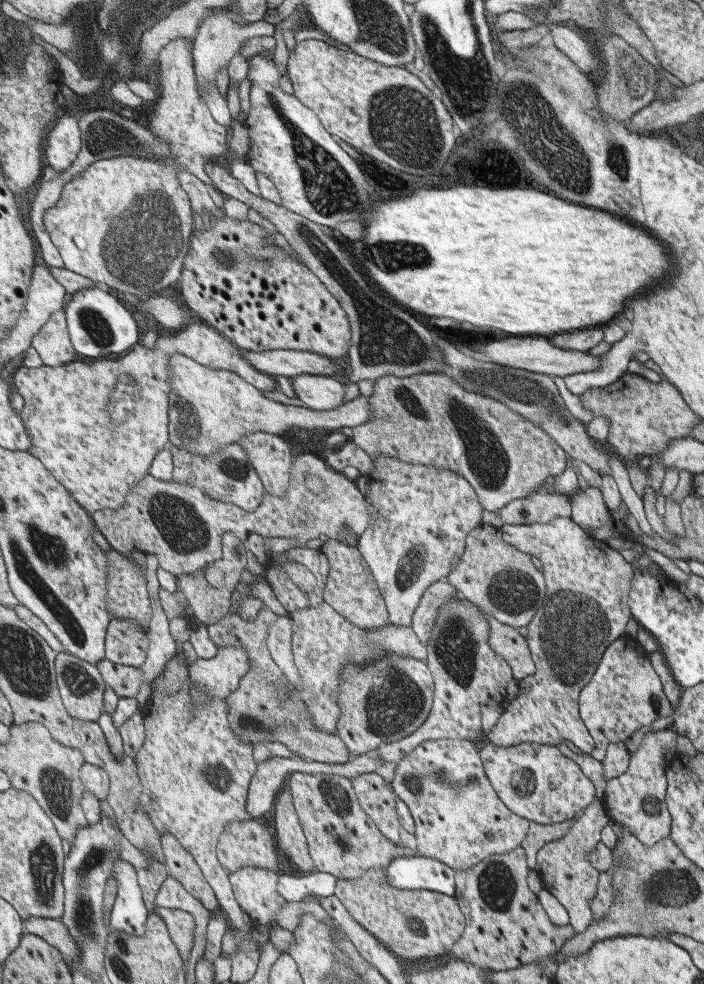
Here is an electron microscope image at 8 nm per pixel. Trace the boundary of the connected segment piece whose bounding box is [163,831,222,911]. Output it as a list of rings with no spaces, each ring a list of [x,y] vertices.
[[[170,831],[163,834],[163,845],[166,851],[170,874],[211,910],[222,909],[222,903],[210,881],[206,878],[196,857],[181,843],[181,840]]]

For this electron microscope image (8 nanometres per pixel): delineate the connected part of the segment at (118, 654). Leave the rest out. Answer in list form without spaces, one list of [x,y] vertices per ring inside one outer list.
[[[114,619],[107,637],[107,658],[118,664],[140,667],[149,657],[151,639],[133,620]]]

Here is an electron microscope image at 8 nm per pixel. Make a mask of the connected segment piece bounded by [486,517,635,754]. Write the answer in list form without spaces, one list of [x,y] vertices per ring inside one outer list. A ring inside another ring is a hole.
[[[558,517],[550,523],[532,525],[505,525],[501,528],[504,538],[517,550],[540,560],[547,583],[547,596],[535,618],[528,624],[527,641],[536,672],[519,679],[519,693],[498,722],[486,732],[490,742],[496,746],[512,746],[523,742],[550,744],[558,747],[566,740],[591,754],[595,740],[579,715],[580,691],[591,681],[607,646],[625,635],[624,630],[634,616],[630,607],[630,590],[635,578],[634,568],[618,551],[609,548],[606,542],[595,539],[570,517]]]

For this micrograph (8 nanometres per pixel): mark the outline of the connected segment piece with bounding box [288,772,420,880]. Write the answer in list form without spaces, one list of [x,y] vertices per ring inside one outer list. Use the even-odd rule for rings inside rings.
[[[296,772],[288,780],[295,803],[310,841],[317,871],[329,872],[339,879],[359,879],[368,870],[388,868],[393,858],[420,855],[419,852],[392,842],[376,826],[371,815],[359,803],[356,783],[340,774]]]

